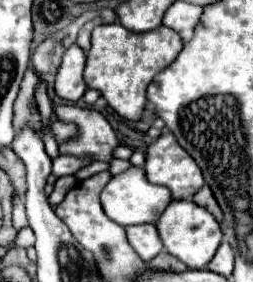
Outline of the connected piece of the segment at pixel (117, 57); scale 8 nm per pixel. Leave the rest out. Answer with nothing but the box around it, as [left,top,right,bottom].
[85,23,183,121]

